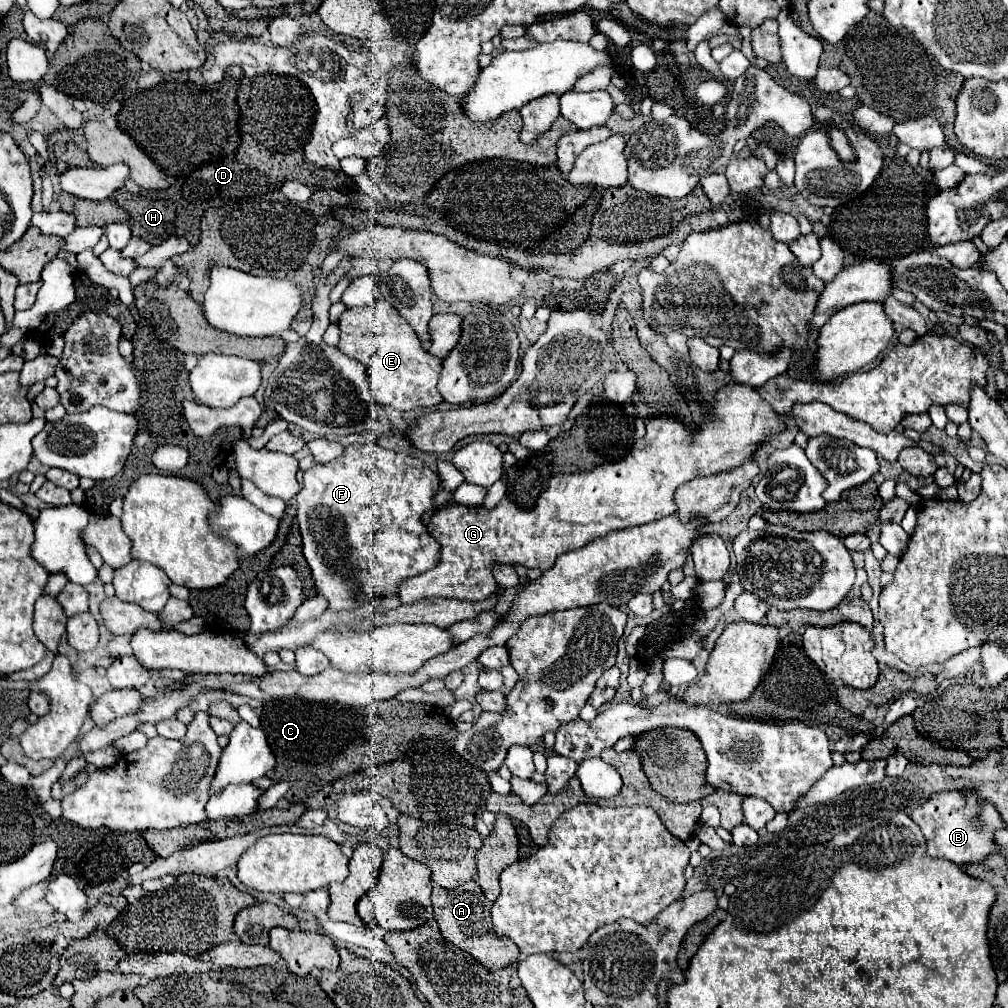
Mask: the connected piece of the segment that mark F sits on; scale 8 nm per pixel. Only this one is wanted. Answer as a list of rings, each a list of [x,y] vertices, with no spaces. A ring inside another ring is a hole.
[[[370,443],[348,445],[338,459],[312,465],[304,473],[304,487],[296,497],[304,557],[312,569],[318,593],[330,603],[328,609],[352,611],[386,591],[396,595],[400,581],[436,567],[440,559],[440,545],[434,537],[430,537],[420,519],[426,511],[434,509],[436,493],[438,475],[422,459],[386,451]]]

